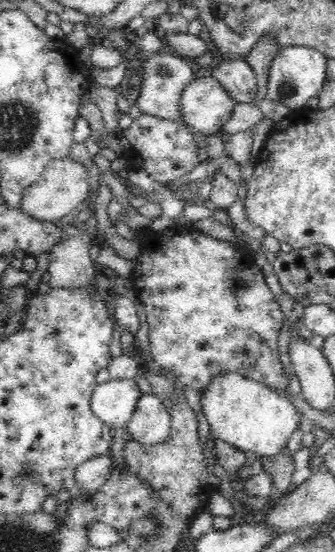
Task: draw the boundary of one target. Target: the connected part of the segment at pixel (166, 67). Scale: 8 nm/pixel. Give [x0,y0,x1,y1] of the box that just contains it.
[137,50,215,164]

